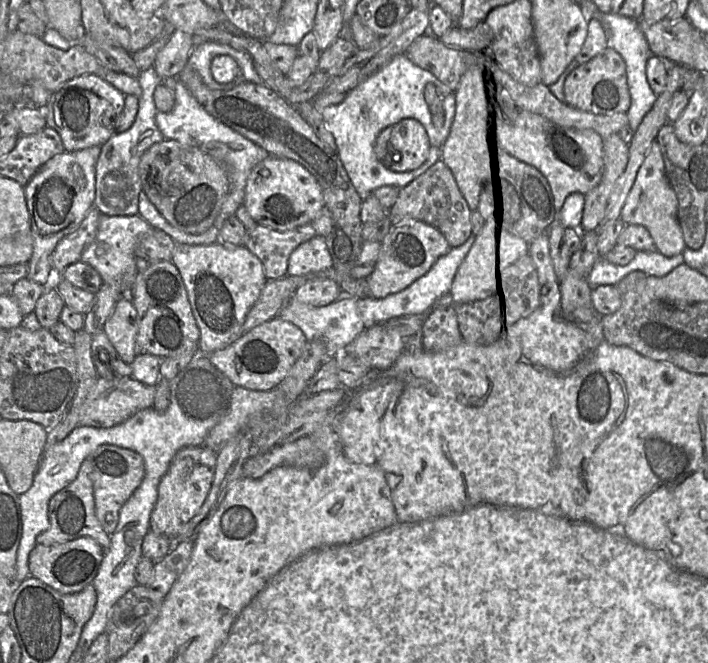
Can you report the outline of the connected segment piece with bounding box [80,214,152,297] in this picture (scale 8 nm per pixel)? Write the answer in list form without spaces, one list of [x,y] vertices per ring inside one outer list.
[[[102,214],[99,219],[98,231],[94,241],[89,244],[81,255],[81,261],[98,271],[103,283],[117,286],[123,297],[130,297],[132,287],[139,273],[135,250],[140,239],[151,230],[152,226],[141,216],[107,216]]]

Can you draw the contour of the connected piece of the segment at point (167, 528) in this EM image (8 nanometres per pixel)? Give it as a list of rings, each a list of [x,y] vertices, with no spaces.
[[[197,446],[184,447],[174,455],[158,486],[157,501],[150,517],[151,531],[173,539],[199,512],[214,479],[217,452],[206,446]]]

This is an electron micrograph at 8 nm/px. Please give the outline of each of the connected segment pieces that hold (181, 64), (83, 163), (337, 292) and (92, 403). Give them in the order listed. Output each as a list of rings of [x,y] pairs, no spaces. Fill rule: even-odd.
[[[175,29],[164,47],[158,53],[153,67],[163,80],[177,77],[188,63],[189,55],[194,48],[194,35]]]
[[[101,146],[77,151],[64,151],[45,163],[24,187],[33,237],[33,253],[28,261],[27,278],[43,286],[50,286],[54,276],[51,256],[58,242],[75,231],[94,206],[96,163]]]
[[[316,276],[300,286],[293,298],[313,307],[322,307],[337,301],[343,292],[338,282],[327,276]]]
[[[98,377],[83,404],[79,425],[94,428],[110,428],[119,425],[137,412],[152,408],[155,393],[156,385],[146,385],[132,377],[112,380]]]

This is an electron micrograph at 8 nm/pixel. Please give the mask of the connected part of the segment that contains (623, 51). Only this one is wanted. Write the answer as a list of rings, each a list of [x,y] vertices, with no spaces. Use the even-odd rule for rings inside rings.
[[[600,12],[597,18],[605,28],[608,46],[616,50],[626,64],[627,84],[631,96],[631,106],[627,111],[629,126],[633,132],[638,129],[645,115],[652,109],[658,96],[652,91],[646,75],[646,64],[652,52],[641,30],[639,19],[619,16],[613,13]]]

